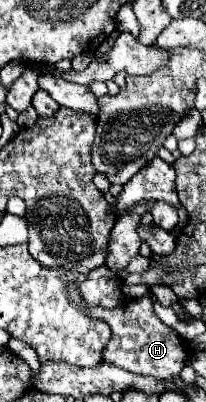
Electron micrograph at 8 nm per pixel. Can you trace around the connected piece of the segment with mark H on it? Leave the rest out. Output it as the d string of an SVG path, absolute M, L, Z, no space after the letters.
M76 284L68 286L68 294L70 294L70 302L78 310L84 310L86 316L100 318L110 326L112 338L102 352L104 362L114 364L114 366L128 370L128 372L134 372L134 374L152 376L156 380L170 380L170 378L178 376L180 370L186 366L186 360L190 356L186 340L182 340L172 328L168 328L166 324L160 322L160 318L156 316L154 308L152 308L150 296L142 296L136 300L124 300L120 306L106 310L106 308L84 306L80 300L80 292L78 292Z

